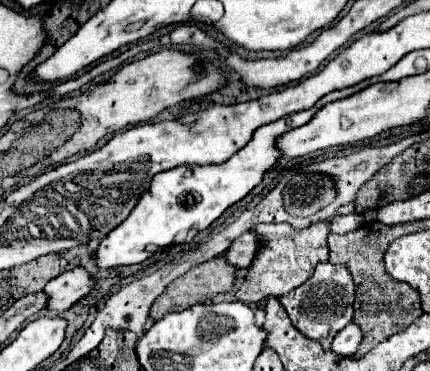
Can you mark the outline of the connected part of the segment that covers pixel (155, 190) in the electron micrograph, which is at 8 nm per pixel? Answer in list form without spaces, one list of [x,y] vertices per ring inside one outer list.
[[[368,79],[366,83],[358,83],[354,87],[346,87],[340,91],[332,91],[330,95],[324,95],[318,99],[318,103],[306,111],[298,111],[294,115],[286,115],[270,125],[258,127],[254,131],[250,143],[236,151],[230,159],[218,165],[206,165],[206,167],[176,167],[164,173],[158,173],[152,179],[150,189],[142,195],[136,209],[128,215],[126,221],[122,221],[108,237],[104,237],[94,253],[96,267],[98,269],[112,269],[122,265],[136,265],[144,259],[152,257],[158,249],[176,245],[176,243],[190,243],[194,235],[202,229],[206,229],[212,221],[216,221],[230,205],[244,199],[264,177],[264,173],[278,161],[278,151],[274,147],[274,139],[294,127],[302,127],[308,123],[318,109],[322,109],[324,103],[350,97],[368,85],[376,83],[378,79]]]

